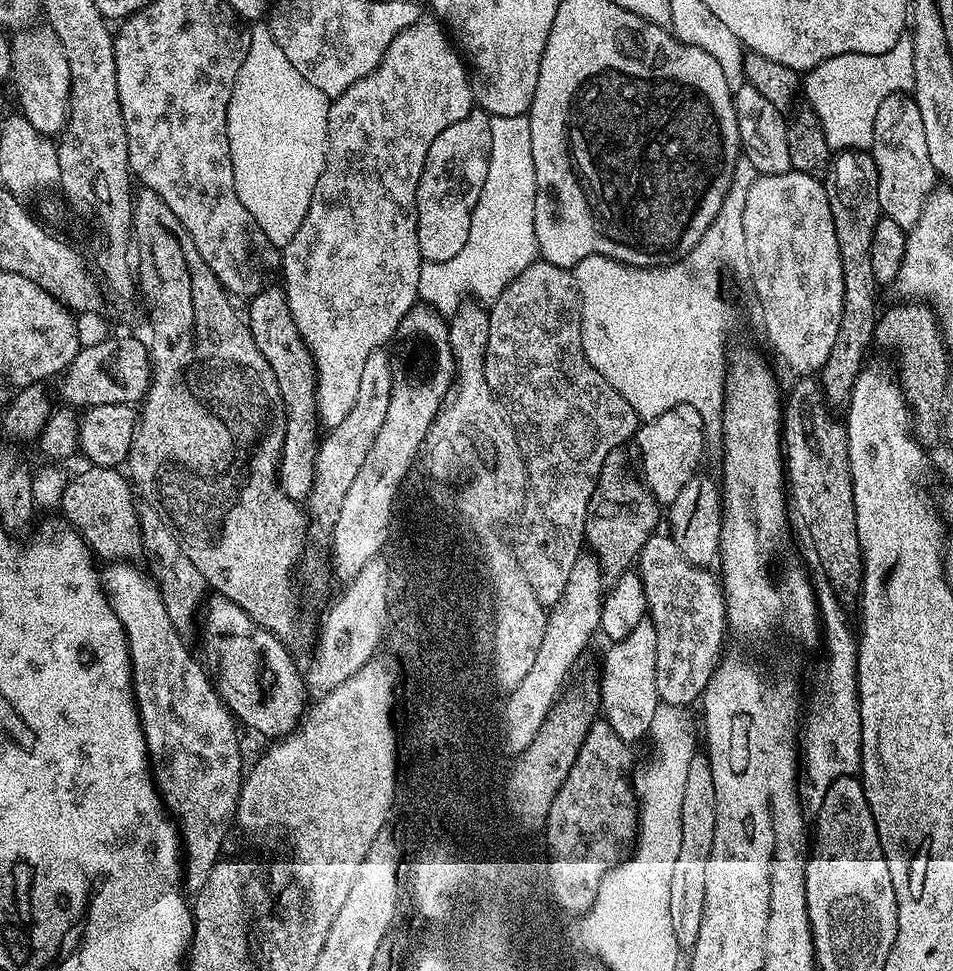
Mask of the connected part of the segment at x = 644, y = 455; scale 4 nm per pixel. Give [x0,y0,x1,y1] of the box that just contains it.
[634,404,704,506]

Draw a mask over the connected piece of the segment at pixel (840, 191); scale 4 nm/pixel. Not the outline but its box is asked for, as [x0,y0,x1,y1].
[818,150,881,406]

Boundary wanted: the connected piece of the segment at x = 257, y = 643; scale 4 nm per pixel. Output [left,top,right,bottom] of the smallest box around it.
[202,594,306,738]

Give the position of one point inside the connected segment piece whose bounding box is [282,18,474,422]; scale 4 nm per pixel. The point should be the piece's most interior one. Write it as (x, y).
(351, 273)

